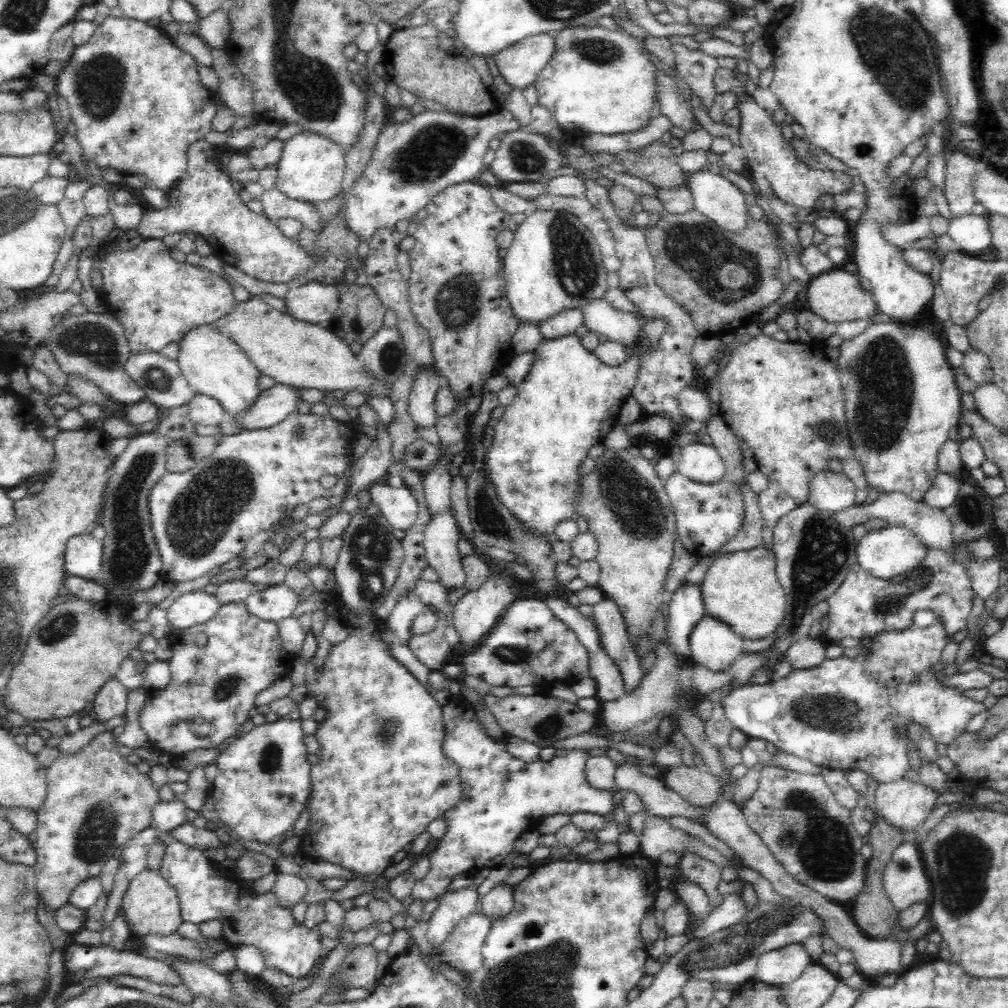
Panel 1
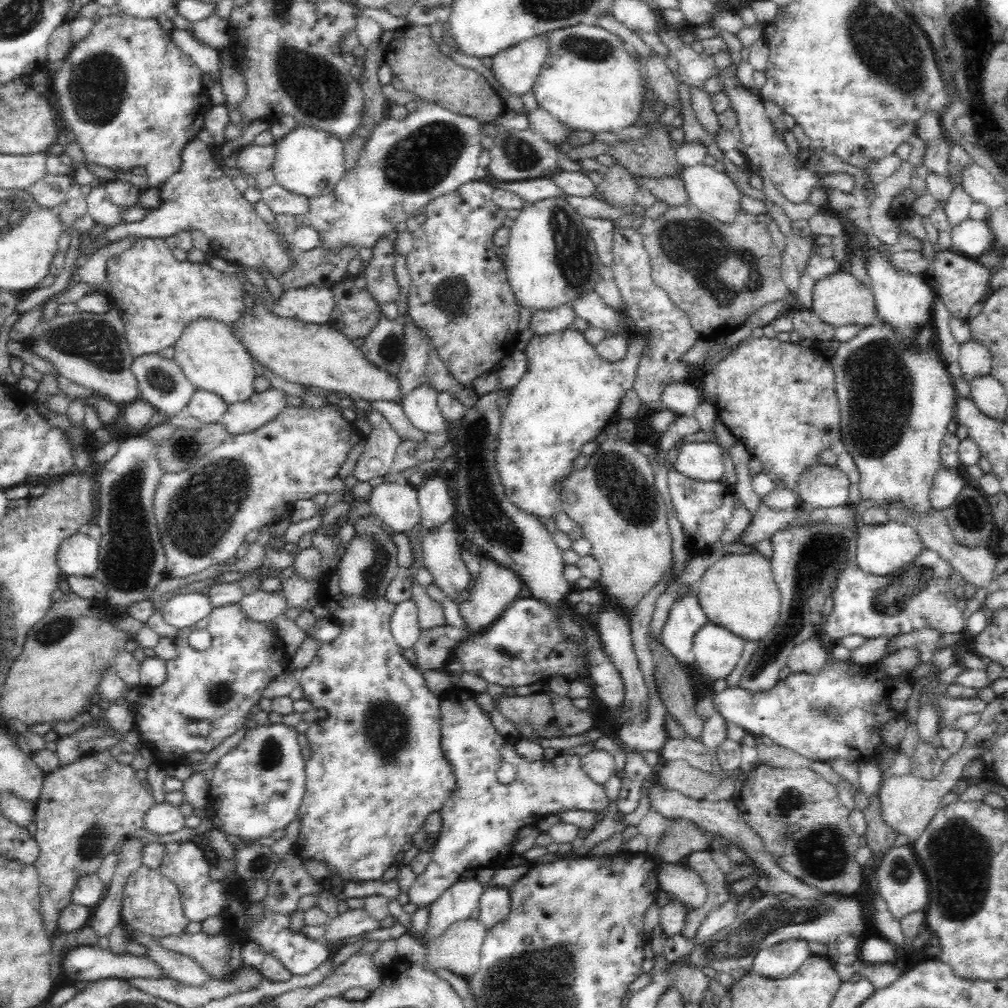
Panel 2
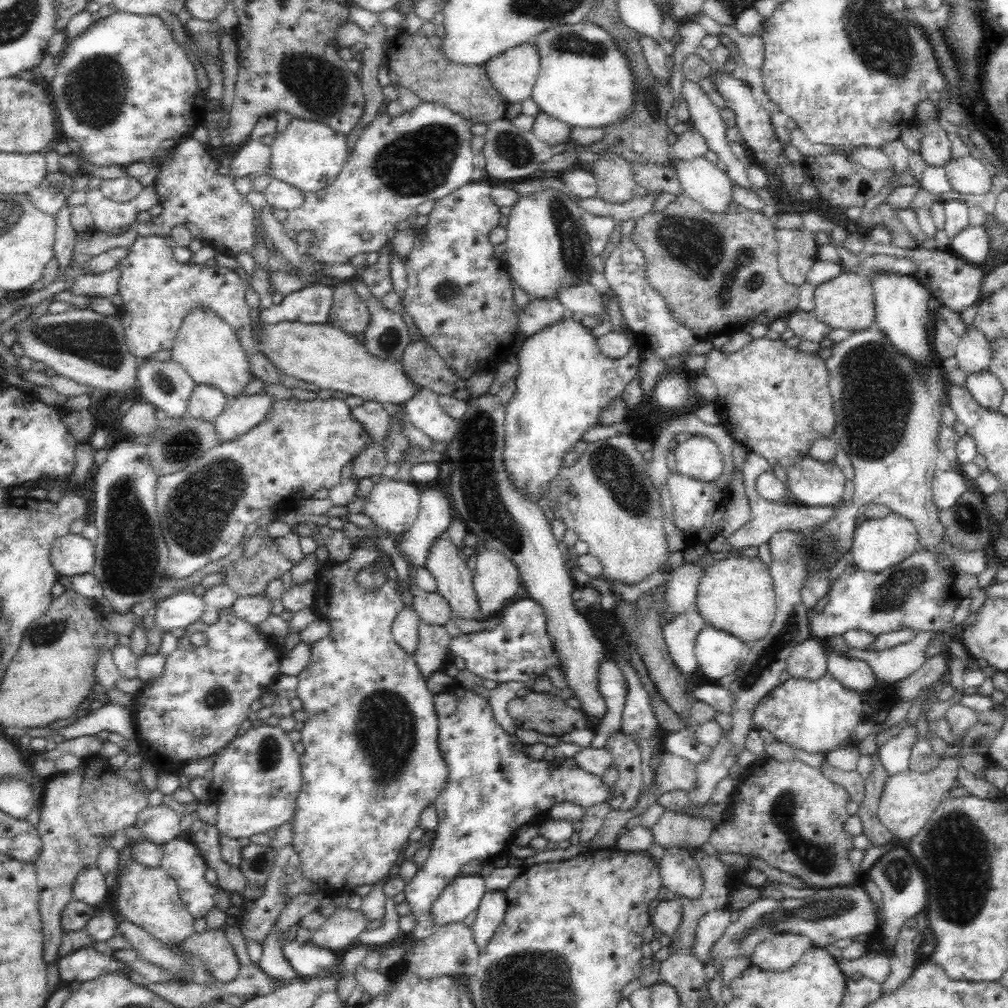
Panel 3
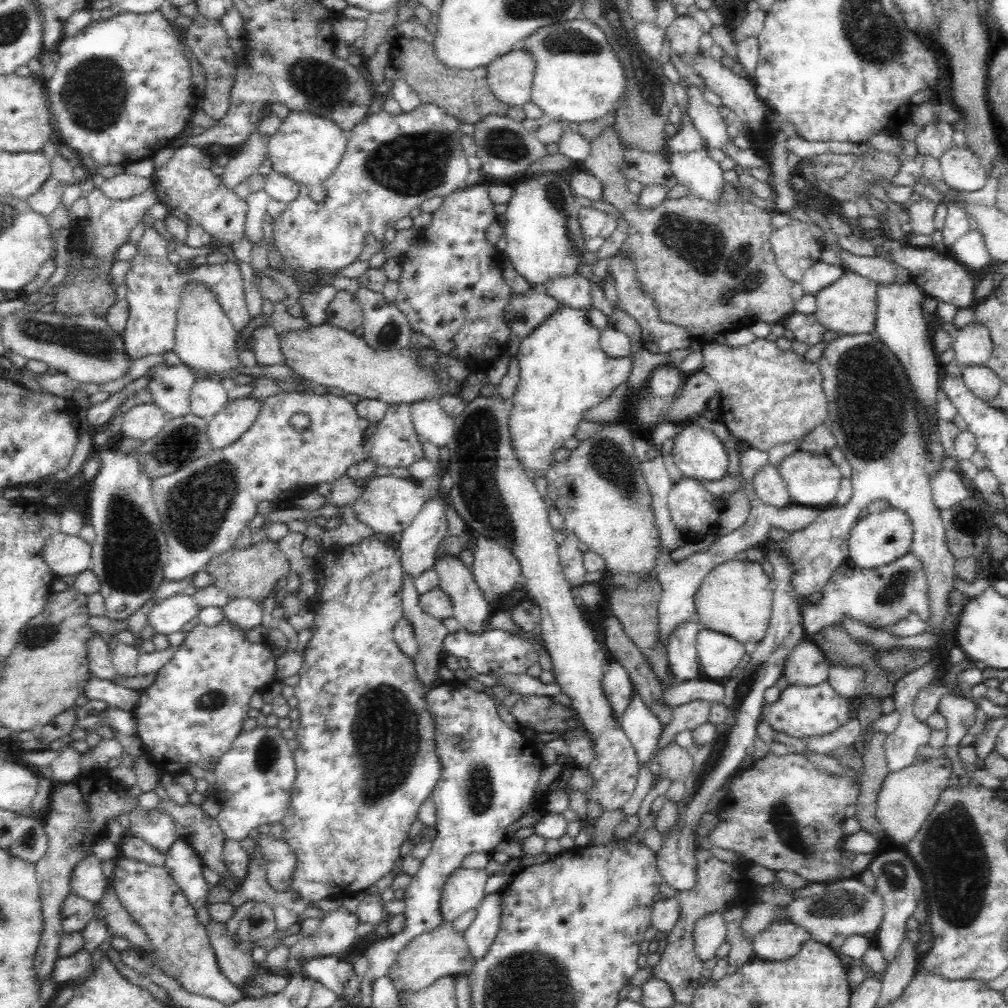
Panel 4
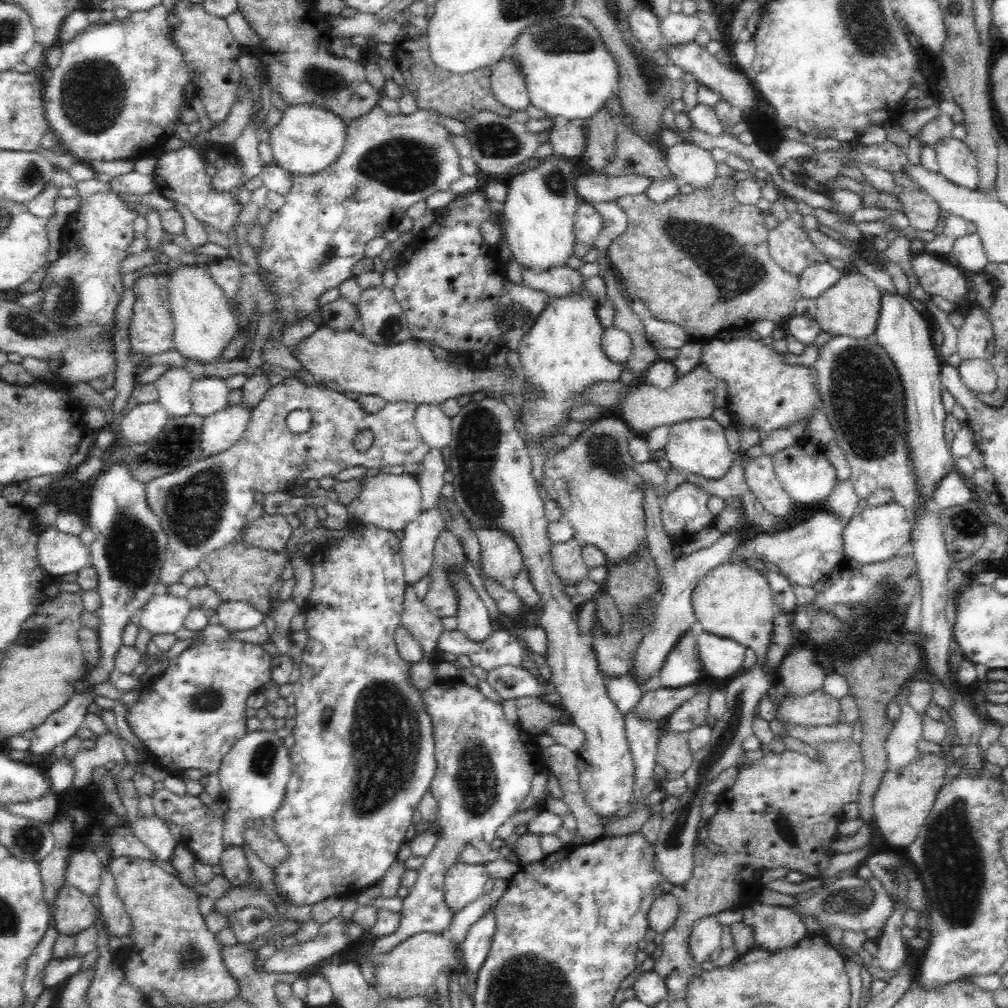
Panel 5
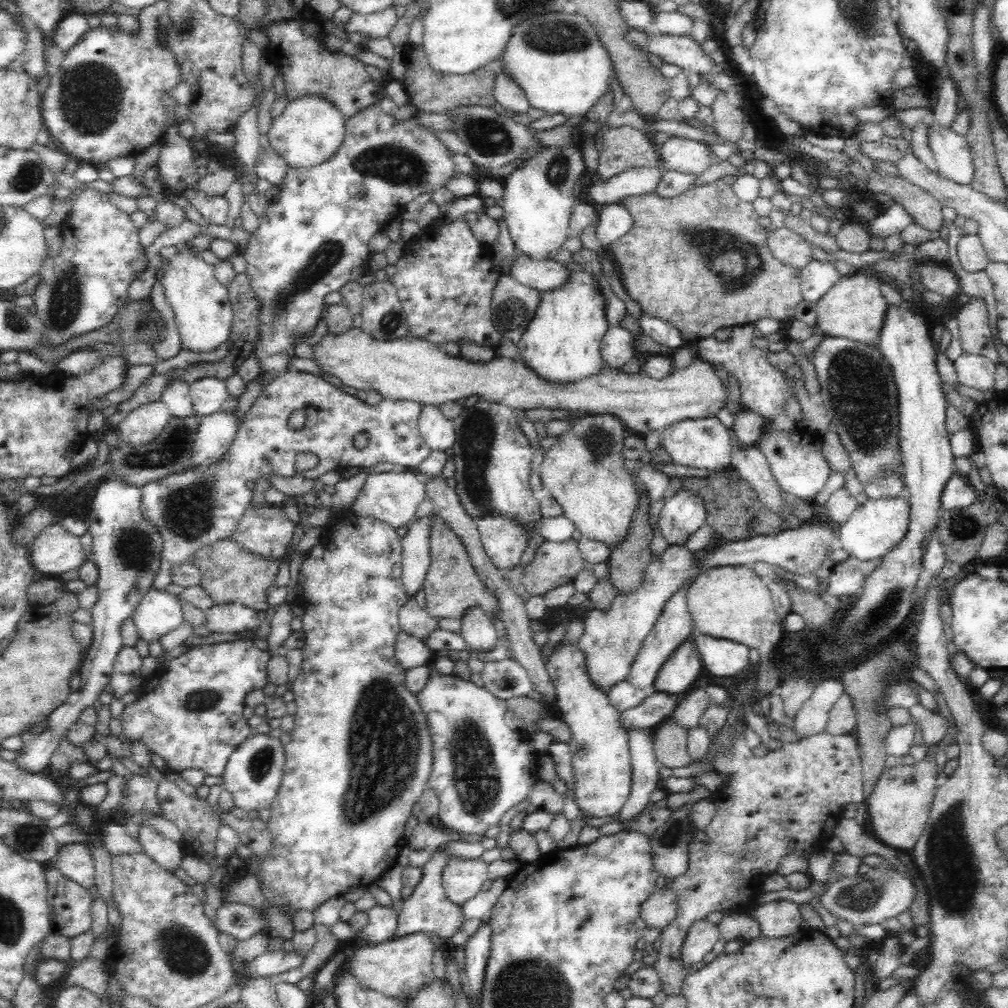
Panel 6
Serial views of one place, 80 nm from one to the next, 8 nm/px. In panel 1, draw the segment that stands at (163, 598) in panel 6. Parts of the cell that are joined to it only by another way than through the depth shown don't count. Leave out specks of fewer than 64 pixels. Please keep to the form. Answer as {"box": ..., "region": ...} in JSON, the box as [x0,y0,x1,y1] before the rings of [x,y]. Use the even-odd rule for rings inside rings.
{"box":[165,590,221,630],"region":[[[194,590],[181,594],[165,611],[169,624],[179,630],[208,622],[221,606],[216,595],[204,590]]]}

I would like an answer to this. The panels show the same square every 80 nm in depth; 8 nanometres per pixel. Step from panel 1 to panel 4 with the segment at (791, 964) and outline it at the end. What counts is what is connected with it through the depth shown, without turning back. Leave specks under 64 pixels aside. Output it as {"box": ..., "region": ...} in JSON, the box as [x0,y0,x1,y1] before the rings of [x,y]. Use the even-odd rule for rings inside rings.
{"box":[753,924,811,964],"region":[[[774,924],[768,930],[756,936],[753,942],[754,958],[760,958],[771,964],[788,962],[811,940],[804,928],[794,924]]]}

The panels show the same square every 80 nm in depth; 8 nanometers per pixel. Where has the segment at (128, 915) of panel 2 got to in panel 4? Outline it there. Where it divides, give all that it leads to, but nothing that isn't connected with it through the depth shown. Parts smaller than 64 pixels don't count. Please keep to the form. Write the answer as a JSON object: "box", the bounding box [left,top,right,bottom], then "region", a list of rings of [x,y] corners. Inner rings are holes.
{"box":[110,856,245,1007],"region":[[[124,856],[116,858],[114,863],[115,874],[114,878],[110,880],[110,884],[114,887],[116,896],[120,900],[120,903],[122,903],[122,907],[135,922],[138,922],[142,931],[150,937],[150,943],[154,945],[154,951],[156,951],[154,952],[154,964],[158,968],[162,968],[169,975],[174,976],[180,982],[180,986],[188,993],[209,997],[218,1002],[223,1002],[228,1007],[235,1002],[243,1000],[245,998],[243,990],[237,988],[232,982],[229,982],[222,975],[222,972],[219,972],[205,926],[199,924],[195,909],[190,906],[186,895],[182,893],[174,877],[170,876],[170,873],[166,871],[164,866],[151,865]]]}

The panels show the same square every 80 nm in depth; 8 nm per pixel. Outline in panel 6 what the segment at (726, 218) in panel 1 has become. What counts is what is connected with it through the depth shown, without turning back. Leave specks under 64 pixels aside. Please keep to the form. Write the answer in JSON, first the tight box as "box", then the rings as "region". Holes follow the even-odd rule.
{"box":[657,136,711,177],"region":[[[671,136],[657,151],[666,170],[699,177],[711,166],[710,148],[698,141]]]}

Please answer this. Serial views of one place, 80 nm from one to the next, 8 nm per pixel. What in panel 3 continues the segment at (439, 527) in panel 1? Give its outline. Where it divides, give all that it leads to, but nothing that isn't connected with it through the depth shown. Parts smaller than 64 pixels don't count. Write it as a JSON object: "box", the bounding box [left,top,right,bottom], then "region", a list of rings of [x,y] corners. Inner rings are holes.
{"box":[424,533,480,620],"region":[[[447,533],[438,536],[430,544],[430,550],[428,550],[424,568],[436,580],[438,594],[442,595],[448,601],[451,610],[457,612],[460,618],[464,618],[464,620],[477,620],[479,618],[478,612],[480,612],[480,607],[478,607],[476,591],[473,588],[473,576],[470,570],[468,570],[467,558],[452,543]]]}

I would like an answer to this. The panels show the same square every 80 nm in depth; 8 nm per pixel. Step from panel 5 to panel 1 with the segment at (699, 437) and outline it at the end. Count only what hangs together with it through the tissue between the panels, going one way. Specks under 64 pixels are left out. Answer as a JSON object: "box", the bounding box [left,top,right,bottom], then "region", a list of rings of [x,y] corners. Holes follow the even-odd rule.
{"box":[676,444,725,484],"region":[[[688,444],[677,448],[676,471],[698,484],[714,484],[723,480],[725,465],[713,445]]]}

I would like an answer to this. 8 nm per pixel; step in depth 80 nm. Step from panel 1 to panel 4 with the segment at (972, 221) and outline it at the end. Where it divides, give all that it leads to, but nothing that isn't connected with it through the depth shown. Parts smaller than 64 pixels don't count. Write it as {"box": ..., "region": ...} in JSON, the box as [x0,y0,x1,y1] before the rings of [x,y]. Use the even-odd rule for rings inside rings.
{"box":[946,228,992,271],"region":[[[969,228],[966,234],[954,241],[946,253],[974,271],[984,268],[992,259],[987,252],[984,235],[977,228]]]}

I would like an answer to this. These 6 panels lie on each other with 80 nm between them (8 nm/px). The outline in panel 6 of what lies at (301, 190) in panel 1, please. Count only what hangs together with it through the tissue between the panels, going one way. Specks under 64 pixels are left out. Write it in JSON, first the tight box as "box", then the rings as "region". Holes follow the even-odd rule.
{"box":[267,96,345,168],"region":[[[304,96],[288,102],[283,113],[272,121],[267,138],[272,149],[286,161],[288,168],[310,168],[321,165],[337,153],[345,137],[345,124],[344,115],[328,100],[322,96]]]}

